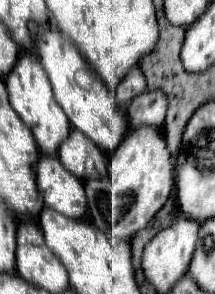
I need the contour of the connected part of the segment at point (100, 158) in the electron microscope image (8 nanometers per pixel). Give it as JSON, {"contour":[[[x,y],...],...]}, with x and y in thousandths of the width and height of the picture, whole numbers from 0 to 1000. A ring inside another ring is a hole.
{"contour":[[[335,442],[326,463],[288,483],[270,510],[270,537],[288,565],[353,592],[372,612],[409,605],[484,605],[502,592],[502,537],[493,524],[437,497],[372,442]]]}

